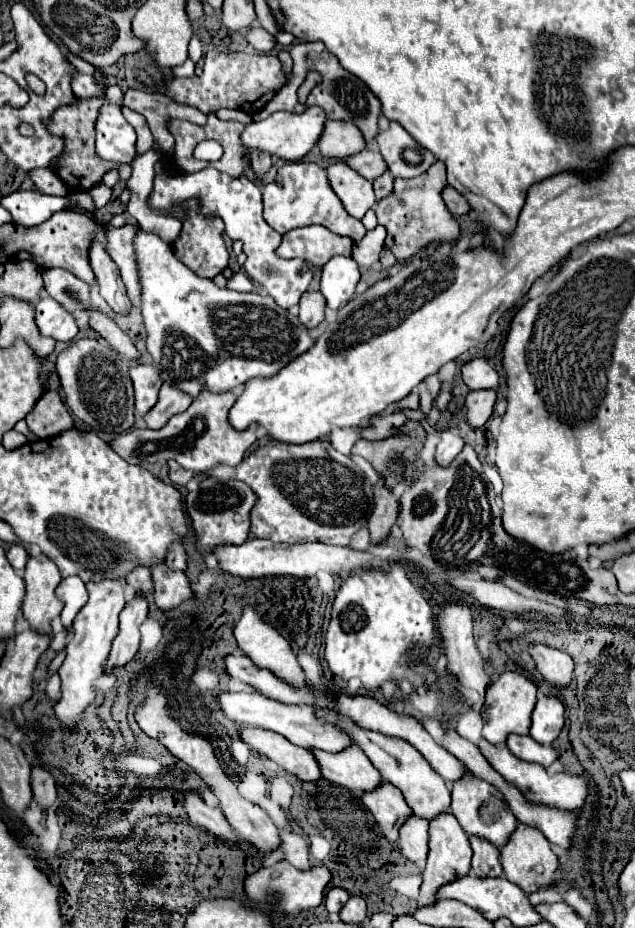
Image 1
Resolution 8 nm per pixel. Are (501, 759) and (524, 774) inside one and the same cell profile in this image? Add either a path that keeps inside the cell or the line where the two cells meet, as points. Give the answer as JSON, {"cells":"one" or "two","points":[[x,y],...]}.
{"cells":"one","points":[[511,772]]}

